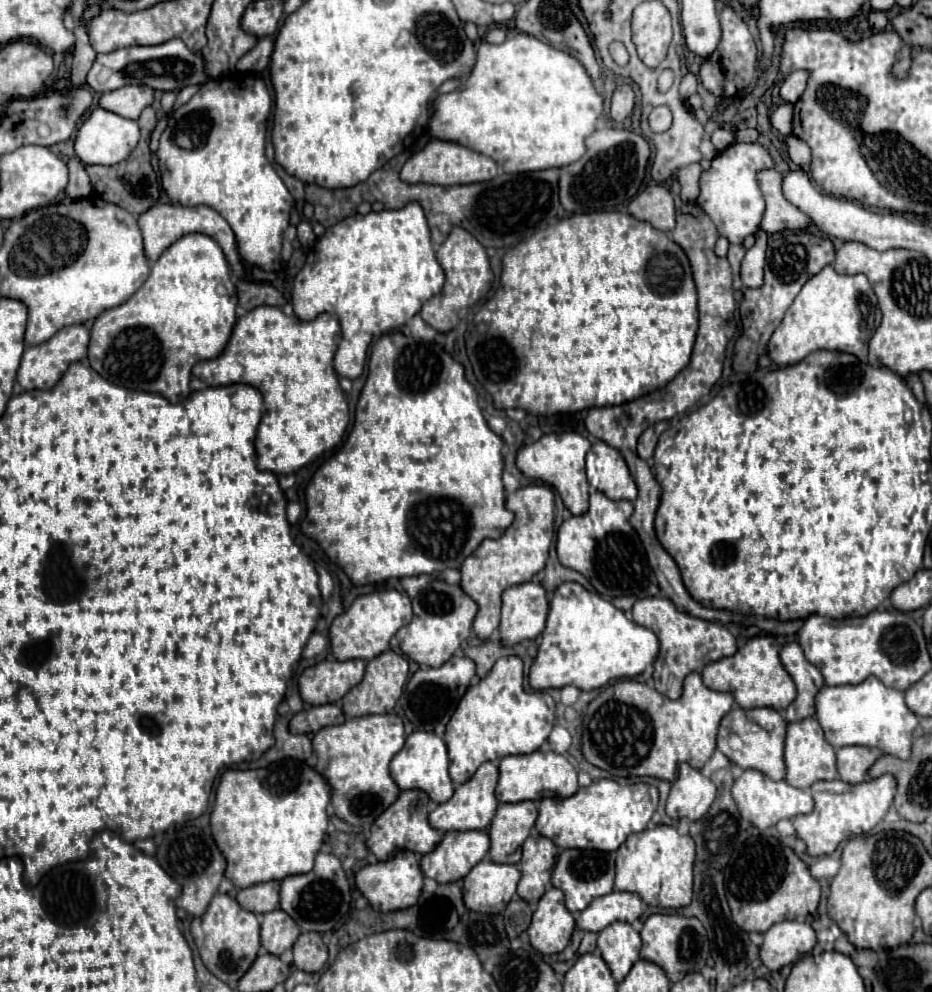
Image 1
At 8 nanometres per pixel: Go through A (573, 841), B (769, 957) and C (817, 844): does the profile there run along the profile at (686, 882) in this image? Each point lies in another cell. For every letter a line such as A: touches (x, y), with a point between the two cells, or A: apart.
A: touches (626, 838)
B: apart
C: apart

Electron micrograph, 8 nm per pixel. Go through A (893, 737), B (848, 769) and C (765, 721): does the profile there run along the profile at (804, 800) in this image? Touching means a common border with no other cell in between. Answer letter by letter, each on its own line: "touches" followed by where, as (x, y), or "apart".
A: apart
B: apart
C: touches (758, 770)

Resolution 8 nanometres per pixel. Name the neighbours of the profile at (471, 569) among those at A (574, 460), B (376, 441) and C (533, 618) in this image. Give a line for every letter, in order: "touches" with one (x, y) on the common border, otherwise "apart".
A: touches (547, 484)
B: touches (490, 537)
C: touches (502, 595)

